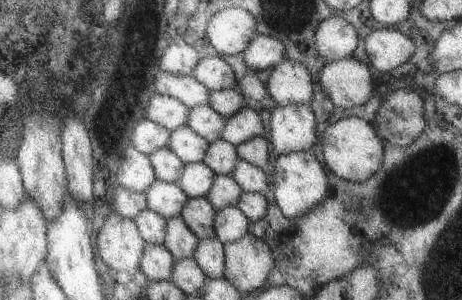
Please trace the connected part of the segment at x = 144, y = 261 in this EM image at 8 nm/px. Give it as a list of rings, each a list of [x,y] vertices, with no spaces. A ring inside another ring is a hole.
[[[145,244],[145,250],[139,262],[139,270],[147,276],[149,282],[169,282],[175,262],[177,260],[169,254],[165,246]]]

